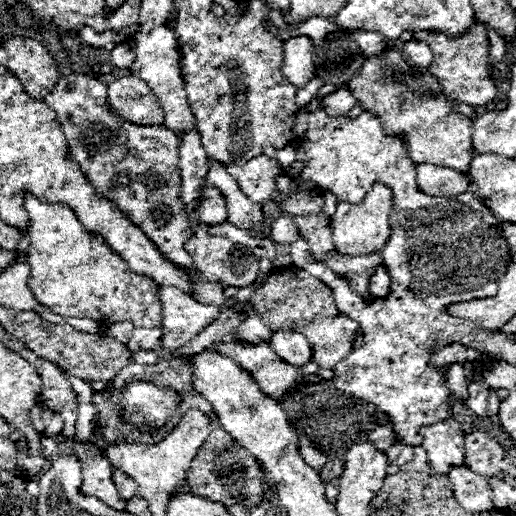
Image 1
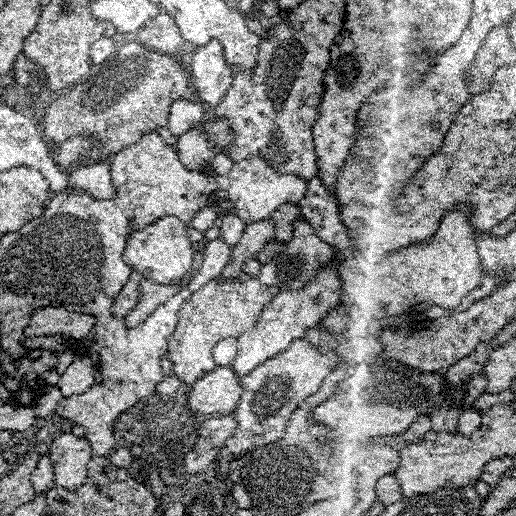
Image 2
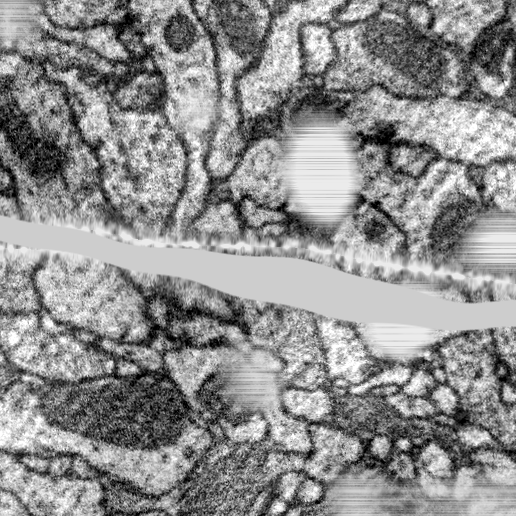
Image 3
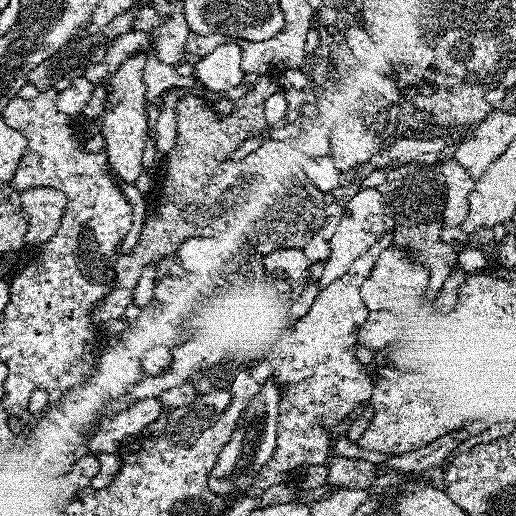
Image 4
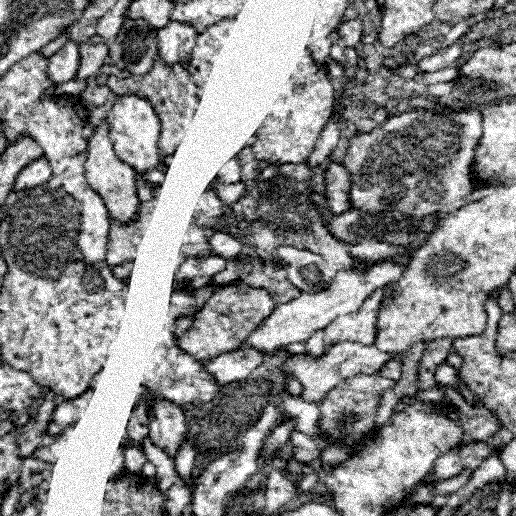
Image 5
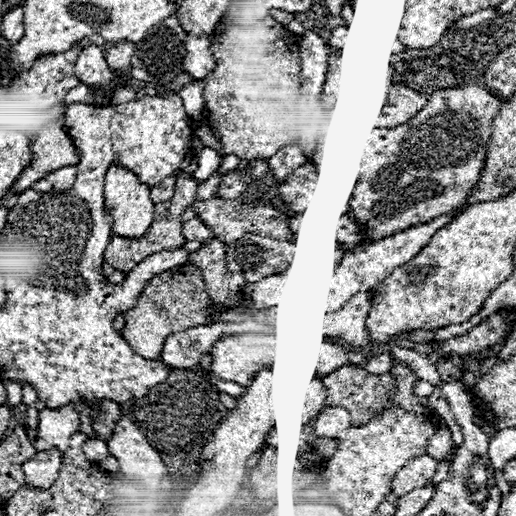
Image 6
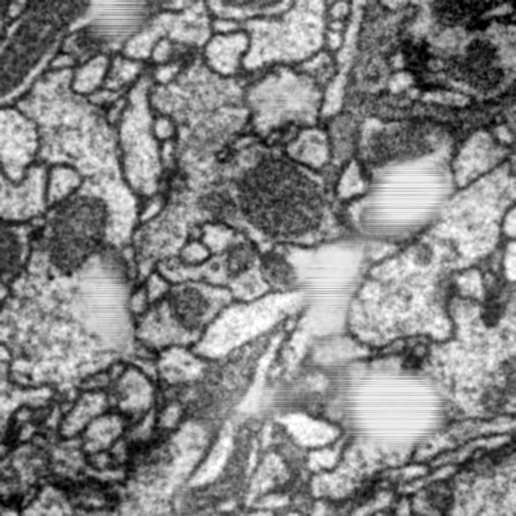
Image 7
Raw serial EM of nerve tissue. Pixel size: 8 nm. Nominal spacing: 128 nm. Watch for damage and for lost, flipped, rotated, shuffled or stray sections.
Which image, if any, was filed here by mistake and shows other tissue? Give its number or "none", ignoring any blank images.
none

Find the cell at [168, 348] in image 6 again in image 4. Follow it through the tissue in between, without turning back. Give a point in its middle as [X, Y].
[160, 360]

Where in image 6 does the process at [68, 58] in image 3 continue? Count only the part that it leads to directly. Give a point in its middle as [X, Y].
[511, 66]

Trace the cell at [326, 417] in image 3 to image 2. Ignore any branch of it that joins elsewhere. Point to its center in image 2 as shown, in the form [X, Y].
[217, 393]

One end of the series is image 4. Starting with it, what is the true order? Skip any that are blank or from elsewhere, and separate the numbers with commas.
4, 7, 5, 6, 1, 2, 3

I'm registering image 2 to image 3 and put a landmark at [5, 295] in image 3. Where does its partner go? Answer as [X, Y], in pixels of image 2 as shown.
[498, 279]

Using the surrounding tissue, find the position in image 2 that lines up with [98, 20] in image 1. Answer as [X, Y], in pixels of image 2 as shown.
[413, 12]

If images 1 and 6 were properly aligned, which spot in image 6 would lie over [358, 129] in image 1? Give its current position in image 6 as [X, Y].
[140, 126]

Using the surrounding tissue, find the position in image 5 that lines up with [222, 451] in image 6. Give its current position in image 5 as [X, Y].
[253, 453]

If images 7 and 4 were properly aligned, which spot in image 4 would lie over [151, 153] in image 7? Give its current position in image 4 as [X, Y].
[138, 171]

